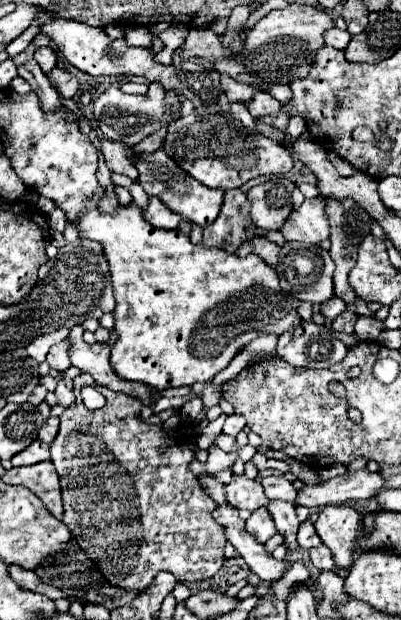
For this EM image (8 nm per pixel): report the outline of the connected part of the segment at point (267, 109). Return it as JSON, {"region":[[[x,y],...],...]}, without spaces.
{"region":[[[257,91],[255,97],[245,103],[245,107],[249,109],[249,113],[257,119],[263,115],[277,115],[281,111],[281,103],[277,99],[273,99],[267,91]]]}

